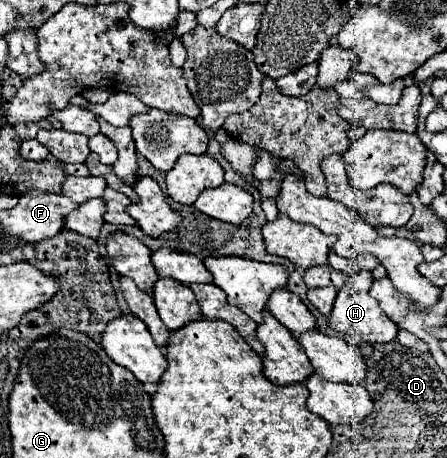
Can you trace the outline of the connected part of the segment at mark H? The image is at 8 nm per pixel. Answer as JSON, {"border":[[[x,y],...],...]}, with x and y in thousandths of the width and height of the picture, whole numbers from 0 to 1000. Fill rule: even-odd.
{"border":[[[808,590],[776,607],[772,624],[754,638],[745,677],[736,686],[736,716],[767,729],[803,729],[817,747],[875,747],[884,742],[884,703],[857,686],[848,659],[826,646],[834,624],[834,598],[826,590]]]}

